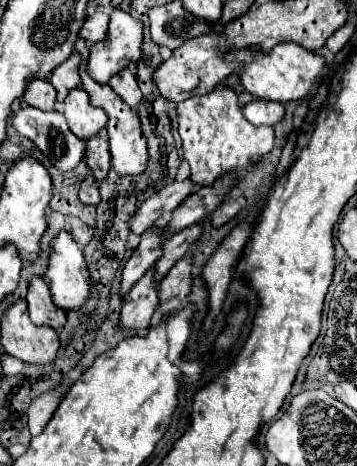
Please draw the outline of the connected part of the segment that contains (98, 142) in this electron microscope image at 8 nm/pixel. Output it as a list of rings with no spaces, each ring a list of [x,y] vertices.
[[[101,130],[95,136],[87,140],[87,164],[97,180],[103,180],[111,168],[111,154],[109,154],[109,142],[107,132]]]

